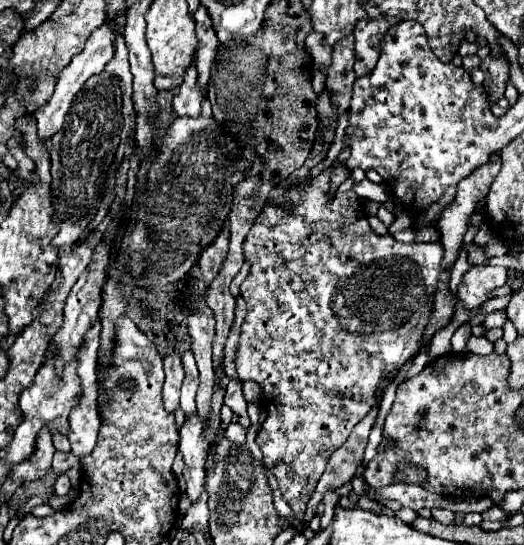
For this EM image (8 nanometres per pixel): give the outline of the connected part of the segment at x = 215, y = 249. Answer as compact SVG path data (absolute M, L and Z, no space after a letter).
M224 228L224 232L220 232L220 236L216 236L216 240L212 244L208 244L208 248L202 250L198 264L202 268L206 284L210 284L212 278L216 276L216 272L220 270L220 266L226 258L226 252L228 252L228 244L230 244L230 232L228 232L228 228Z

